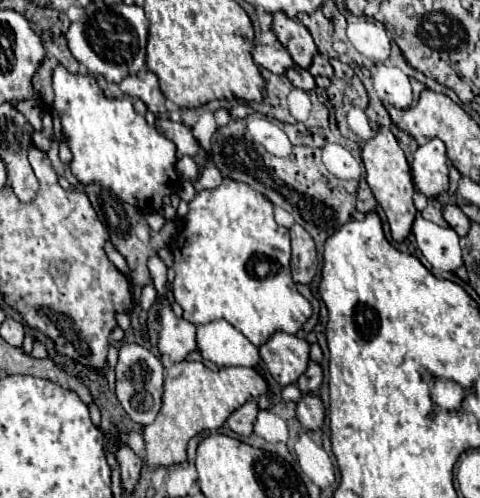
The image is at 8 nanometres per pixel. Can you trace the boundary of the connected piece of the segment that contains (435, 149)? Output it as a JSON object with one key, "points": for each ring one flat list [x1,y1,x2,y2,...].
{"points":[[429,139,427,143,419,145,417,151,413,153,411,169,417,189,427,199,433,199,449,189,447,155,445,143,441,139]]}

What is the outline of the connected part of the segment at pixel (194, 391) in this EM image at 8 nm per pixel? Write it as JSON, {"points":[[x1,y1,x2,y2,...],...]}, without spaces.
{"points":[[201,361,173,363,165,373,163,405,157,419,143,429,147,463,169,467,187,459,187,443,201,431,219,429,227,417,243,403,267,393,263,375,253,367,223,367,219,371,207,369]]}

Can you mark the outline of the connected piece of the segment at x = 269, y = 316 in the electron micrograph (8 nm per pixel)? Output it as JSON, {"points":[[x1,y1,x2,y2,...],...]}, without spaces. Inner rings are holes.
{"points":[[223,179,219,187,195,193,189,201,189,213,183,219,183,227,179,229,171,251,175,271,173,297,183,307,183,319,193,325,225,319,253,345,261,347,277,331,295,335,313,313,311,303,297,291,297,283,289,271,289,231,275,223,273,203,241,181]]}

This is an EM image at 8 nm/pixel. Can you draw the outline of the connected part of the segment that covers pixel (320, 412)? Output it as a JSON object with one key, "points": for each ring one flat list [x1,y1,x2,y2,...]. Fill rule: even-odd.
{"points":[[303,395,301,401,297,403,297,419,309,431,321,429,325,419,325,407,321,399,315,395]]}

